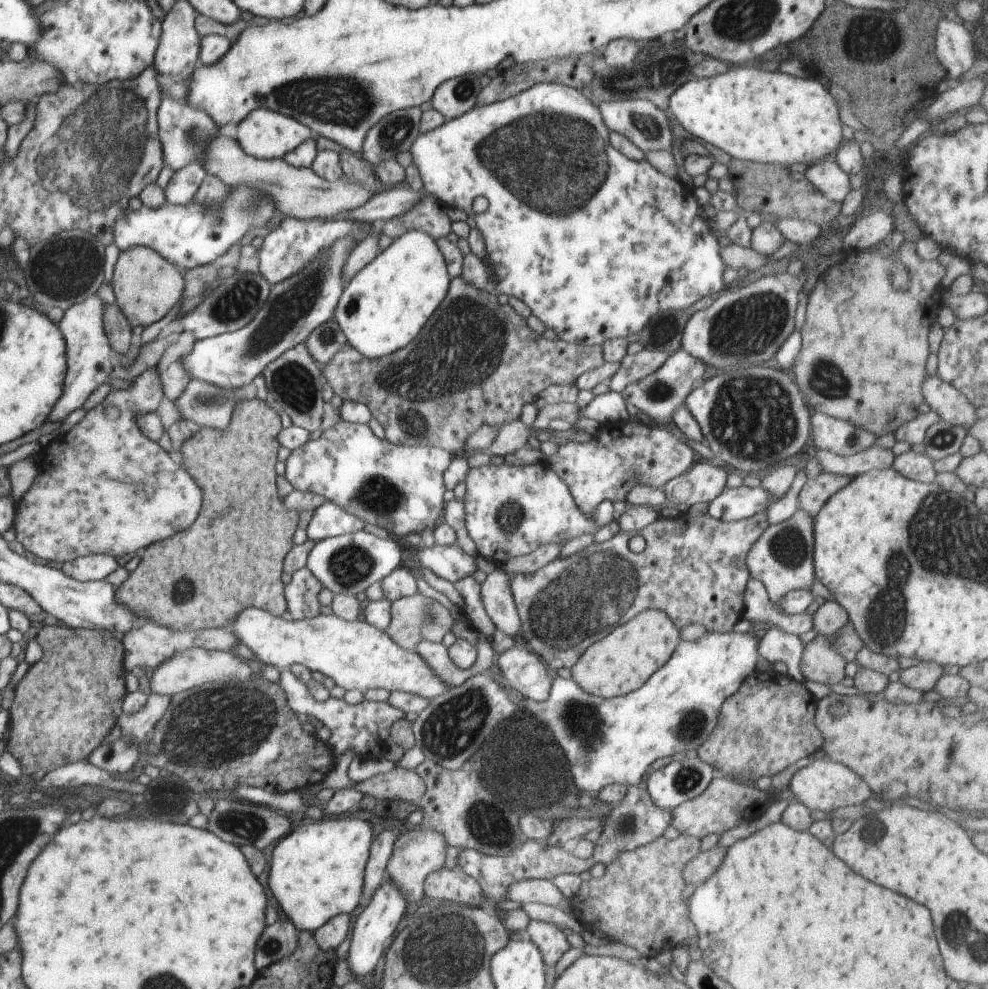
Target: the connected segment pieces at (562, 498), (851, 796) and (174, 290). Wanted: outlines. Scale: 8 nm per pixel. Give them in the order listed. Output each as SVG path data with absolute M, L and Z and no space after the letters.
M547 462L528 466L486 464L469 468L466 475L466 529L478 554L497 566L534 552L548 544L565 545L583 534L595 534L614 520L613 502L604 501L596 519L588 518Z
M818 754L812 764L800 768L792 780L790 780L790 792L799 804L804 804L810 811L822 810L831 812L845 806L862 804L866 798L870 798L870 788L866 782L852 768L844 766L842 762L834 762L827 757Z
M130 246L128 250L122 250L114 266L111 281L116 296L115 304L130 325L145 328L162 320L178 304L183 296L184 283L183 271L148 246Z

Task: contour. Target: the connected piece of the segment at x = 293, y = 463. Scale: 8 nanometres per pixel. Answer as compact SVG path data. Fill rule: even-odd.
M341 421L322 431L320 438L312 438L290 452L286 460L286 480L295 490L320 494L326 501L344 506L346 512L358 516L366 524L384 526L384 530L404 541L406 534L422 533L426 528L432 530L437 526L445 505L443 476L453 459L451 452L442 447L392 444L388 440L377 438L367 424Z

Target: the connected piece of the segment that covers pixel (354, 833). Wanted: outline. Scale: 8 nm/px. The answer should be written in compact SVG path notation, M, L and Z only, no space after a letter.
M360 818L305 821L285 835L272 850L269 888L290 922L299 931L315 932L338 914L350 914L361 903L365 867L374 838L372 826Z

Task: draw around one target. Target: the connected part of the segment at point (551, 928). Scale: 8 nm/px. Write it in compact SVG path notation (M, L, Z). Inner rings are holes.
M531 920L525 931L525 937L540 950L548 969L554 967L571 948L563 933L563 927L550 922Z

